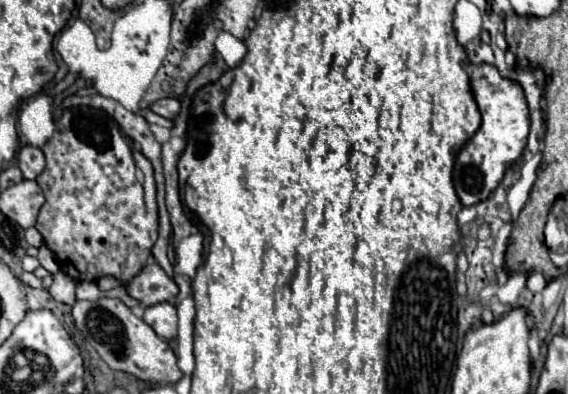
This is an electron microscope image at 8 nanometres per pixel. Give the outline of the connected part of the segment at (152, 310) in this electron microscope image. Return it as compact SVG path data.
M168 302L156 304L156 306L148 306L144 312L144 322L164 340L172 340L176 338L178 332L178 316L176 316L176 308Z

